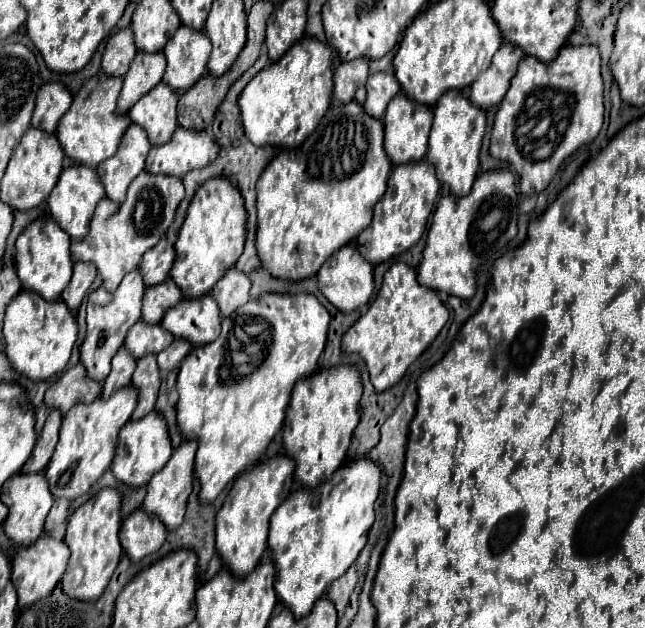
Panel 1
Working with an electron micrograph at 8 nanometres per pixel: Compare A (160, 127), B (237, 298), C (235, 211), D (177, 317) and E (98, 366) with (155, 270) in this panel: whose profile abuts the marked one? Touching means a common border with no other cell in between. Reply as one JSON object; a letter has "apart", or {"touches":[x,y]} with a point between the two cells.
{"A":"apart","B":"apart","C":{"touches":[174,260]},"D":"apart","E":{"touches":[142,278]}}

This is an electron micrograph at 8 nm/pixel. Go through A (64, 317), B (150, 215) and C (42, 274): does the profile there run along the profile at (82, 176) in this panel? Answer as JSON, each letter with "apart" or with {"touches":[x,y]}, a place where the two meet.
{"A":"apart","B":{"touches":[89,221]},"C":{"touches":[59,227]}}

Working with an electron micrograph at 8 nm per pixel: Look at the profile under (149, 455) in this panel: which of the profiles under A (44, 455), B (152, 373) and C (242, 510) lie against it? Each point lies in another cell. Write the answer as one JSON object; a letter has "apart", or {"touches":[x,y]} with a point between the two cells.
{"A":"apart","B":{"touches":[143,417]},"C":"apart"}

